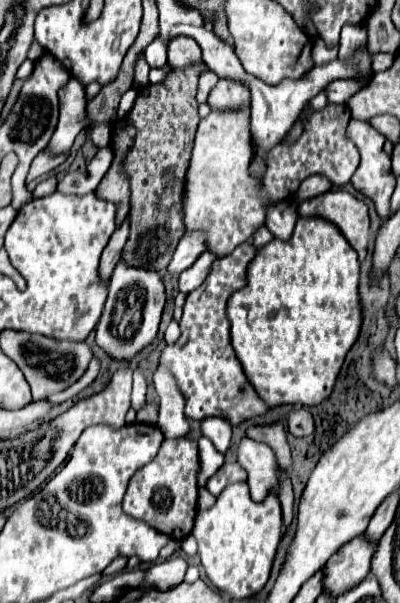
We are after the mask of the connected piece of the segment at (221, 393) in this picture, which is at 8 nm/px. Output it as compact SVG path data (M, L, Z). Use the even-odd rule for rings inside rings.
M246 241L230 255L214 261L214 269L210 269L206 281L186 297L184 315L180 321L180 339L174 345L168 345L160 355L160 363L166 365L166 369L170 369L178 381L178 389L186 401L184 413L190 419L198 421L202 417L216 415L226 419L230 425L238 425L240 421L260 415L268 409L248 383L240 361L234 355L230 345L230 323L224 313L228 297L236 289L244 287L246 265L254 257L254 251L256 247Z

